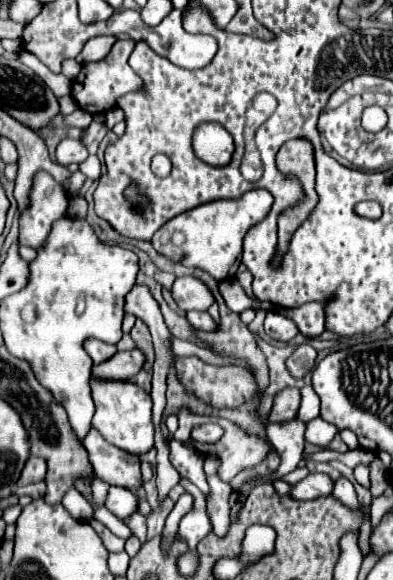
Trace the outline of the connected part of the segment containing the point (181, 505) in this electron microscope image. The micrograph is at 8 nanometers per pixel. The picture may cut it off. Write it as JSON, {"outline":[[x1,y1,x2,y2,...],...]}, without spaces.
{"outline":[[183,493,183,495,177,499,177,503,175,503,173,511,169,513,167,523,165,523,165,531,163,531,163,549,167,549,167,547,171,545,171,535,175,535,177,525,179,525,183,516,193,508,193,501,194,498,189,493]]}

